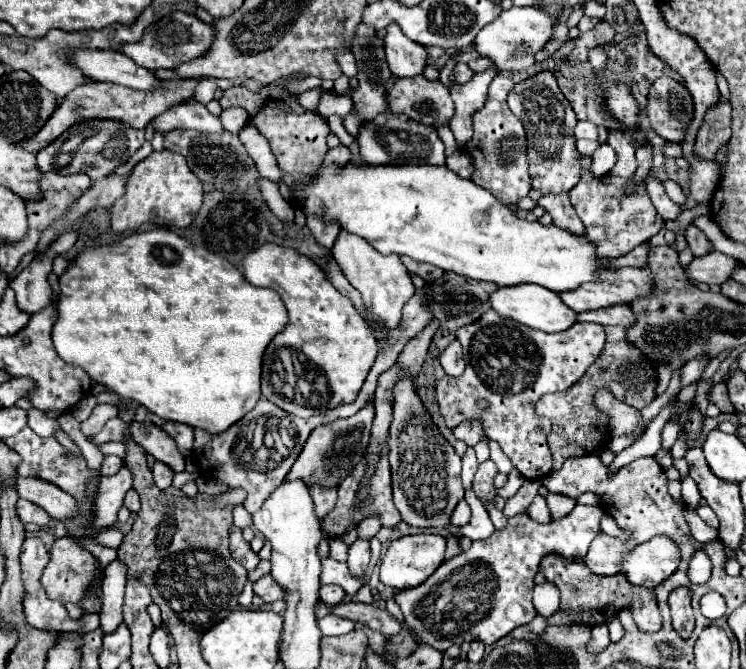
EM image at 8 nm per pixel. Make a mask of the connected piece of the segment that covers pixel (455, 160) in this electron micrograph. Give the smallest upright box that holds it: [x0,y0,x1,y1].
[446,150,472,178]

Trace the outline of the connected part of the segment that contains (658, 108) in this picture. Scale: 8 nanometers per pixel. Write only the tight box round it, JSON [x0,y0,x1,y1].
[646,76,694,144]

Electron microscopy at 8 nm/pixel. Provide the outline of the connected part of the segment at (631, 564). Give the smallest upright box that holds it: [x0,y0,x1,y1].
[622,536,678,588]

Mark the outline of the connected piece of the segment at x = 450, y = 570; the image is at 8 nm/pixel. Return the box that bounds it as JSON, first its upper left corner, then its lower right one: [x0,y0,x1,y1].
[394,504,602,652]

